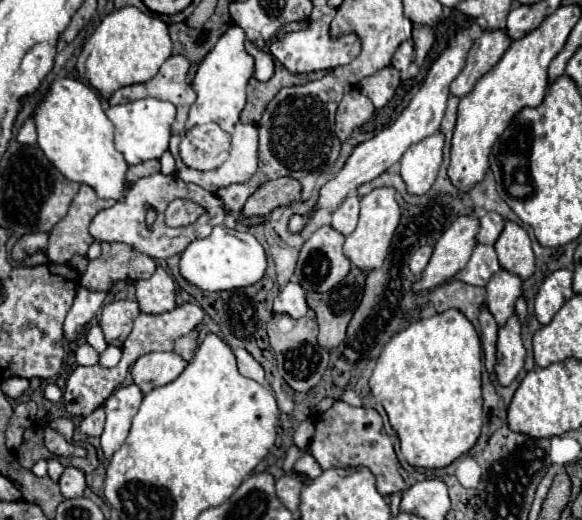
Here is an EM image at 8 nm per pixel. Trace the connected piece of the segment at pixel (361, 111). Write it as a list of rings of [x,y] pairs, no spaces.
[[[349,91],[337,109],[337,137],[345,141],[355,127],[361,127],[375,115],[375,105],[359,91]]]

